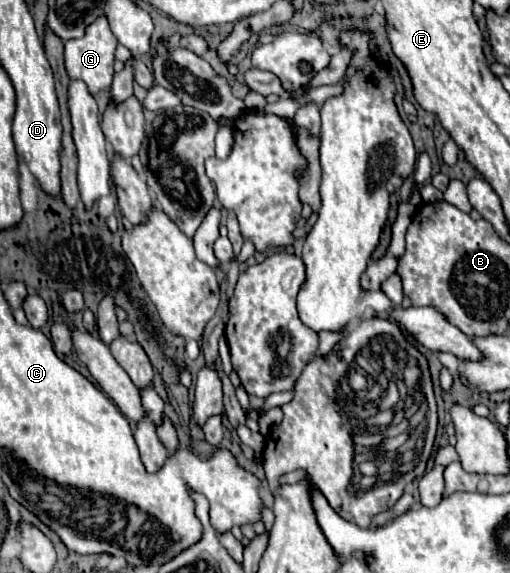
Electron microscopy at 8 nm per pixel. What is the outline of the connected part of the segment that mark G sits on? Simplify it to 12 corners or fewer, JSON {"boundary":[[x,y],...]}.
{"boundary":[[106,16],[64,44],[70,80],[108,90],[118,40]]}

